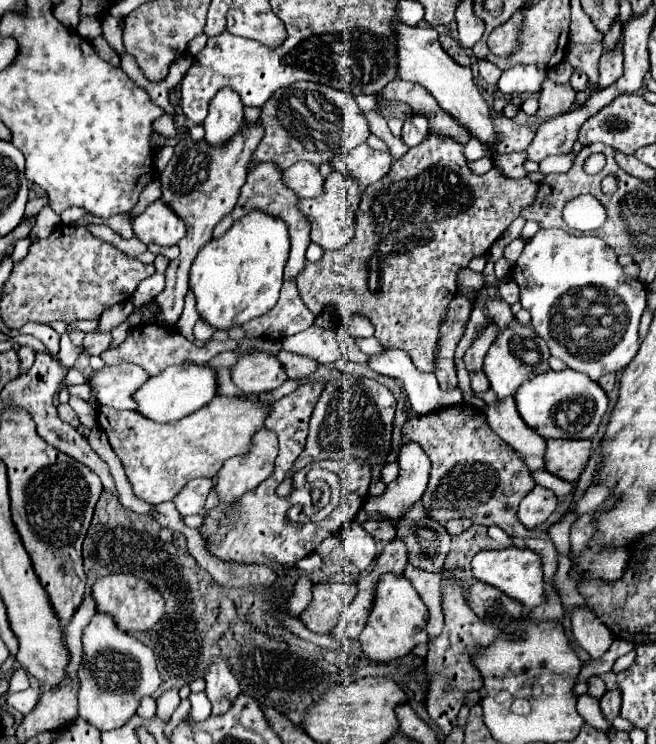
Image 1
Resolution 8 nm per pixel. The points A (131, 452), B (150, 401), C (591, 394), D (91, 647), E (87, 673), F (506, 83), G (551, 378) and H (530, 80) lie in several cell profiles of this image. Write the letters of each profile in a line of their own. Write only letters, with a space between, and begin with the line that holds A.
A
B
C G
D E
F H

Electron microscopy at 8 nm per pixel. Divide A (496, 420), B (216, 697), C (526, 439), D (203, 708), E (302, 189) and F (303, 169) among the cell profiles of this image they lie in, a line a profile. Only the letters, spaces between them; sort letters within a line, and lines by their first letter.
A C
B
D
E F

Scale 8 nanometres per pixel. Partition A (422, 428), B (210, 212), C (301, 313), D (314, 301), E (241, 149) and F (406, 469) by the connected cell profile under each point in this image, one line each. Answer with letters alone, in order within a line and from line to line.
A
B E
C
D
F

